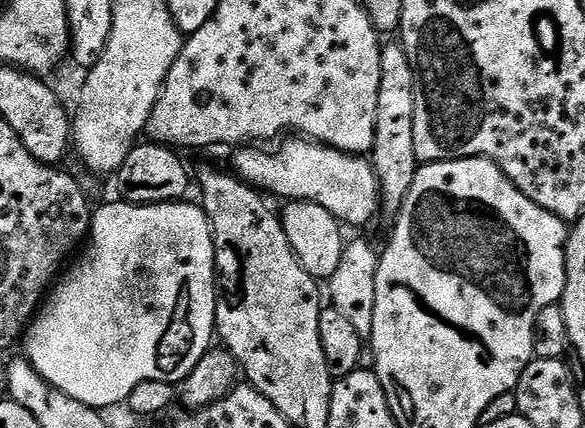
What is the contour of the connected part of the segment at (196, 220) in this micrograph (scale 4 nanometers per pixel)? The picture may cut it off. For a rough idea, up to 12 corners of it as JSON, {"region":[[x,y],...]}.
{"region":[[189,200],[93,213],[22,335],[101,412],[213,349],[216,236]]}

